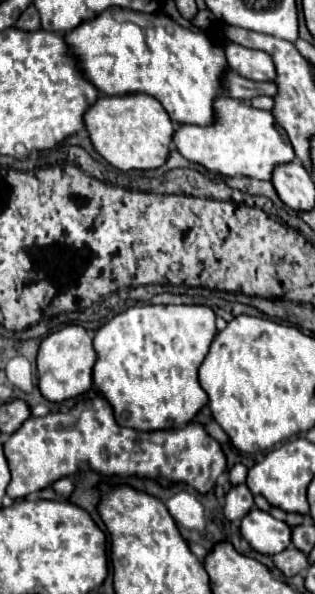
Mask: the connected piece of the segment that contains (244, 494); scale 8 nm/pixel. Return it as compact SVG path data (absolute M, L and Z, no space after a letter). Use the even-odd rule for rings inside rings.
M237 484L225 494L223 514L227 520L241 520L251 508L253 508L253 494L245 484Z

